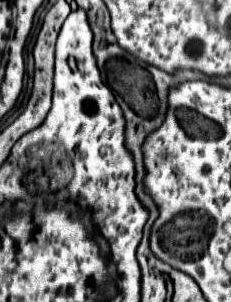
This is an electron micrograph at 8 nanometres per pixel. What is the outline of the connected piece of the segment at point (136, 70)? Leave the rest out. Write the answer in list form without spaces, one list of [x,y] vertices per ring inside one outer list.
[[[95,54],[97,56],[97,64],[101,70],[101,76],[105,80],[105,84],[113,90],[119,106],[123,108],[125,114],[125,146],[127,150],[133,154],[135,158],[135,194],[139,198],[139,202],[147,204],[147,194],[143,194],[143,176],[145,176],[145,168],[143,168],[143,154],[141,154],[141,142],[145,140],[147,134],[151,134],[153,130],[157,130],[157,126],[161,126],[163,118],[165,118],[165,110],[167,110],[167,92],[169,88],[175,88],[179,84],[189,79],[210,79],[203,72],[197,70],[175,70],[173,74],[165,72],[165,70],[157,70],[155,66],[149,66],[129,54]]]

